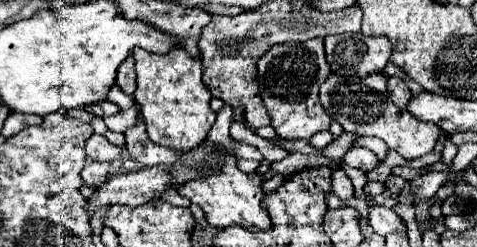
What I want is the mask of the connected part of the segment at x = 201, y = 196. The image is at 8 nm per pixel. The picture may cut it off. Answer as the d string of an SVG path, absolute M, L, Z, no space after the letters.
M226 155L226 163L220 175L200 177L190 183L184 183L184 187L180 187L178 193L188 197L192 203L200 205L202 211L206 213L206 221L216 229L240 225L248 231L268 231L272 227L272 219L268 211L262 207L262 199L264 199L262 183L264 183L262 173L258 171L242 173L234 163L234 155Z

